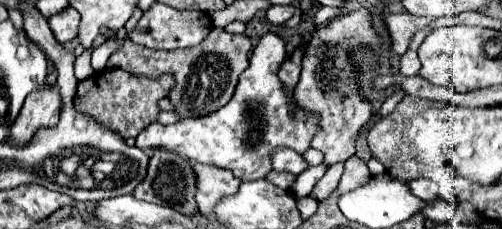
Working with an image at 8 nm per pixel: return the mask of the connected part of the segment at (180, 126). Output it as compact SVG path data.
M266 33L260 43L254 47L252 55L250 55L250 67L240 75L240 81L236 85L236 91L232 95L232 99L228 101L228 105L224 105L222 109L202 115L202 117L186 117L180 119L174 125L162 125L162 123L154 123L152 127L146 127L140 135L138 135L138 147L140 149L166 149L166 151L176 151L182 157L188 157L192 161L200 161L200 163L212 163L216 167L224 167L230 169L240 181L256 181L262 179L266 173L272 171L270 163L268 163L268 155L274 147L292 147L294 151L298 151L300 155L304 155L304 151L310 147L310 139L312 133L316 133L316 119L310 115L304 115L300 111L300 107L294 103L290 103L290 99L286 97L282 83L278 79L278 69L286 59L286 43L284 39L280 39L274 33Z

